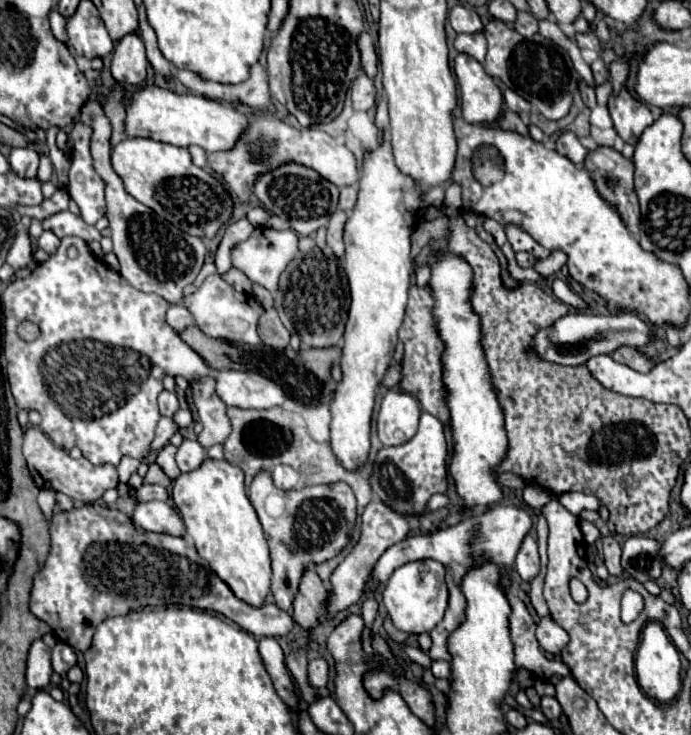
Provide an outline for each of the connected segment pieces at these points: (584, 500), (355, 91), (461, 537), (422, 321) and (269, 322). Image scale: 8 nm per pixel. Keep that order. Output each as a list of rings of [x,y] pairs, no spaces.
[[[563,493],[559,497],[561,505],[565,509],[569,509],[573,515],[579,515],[583,509],[599,509],[599,499],[593,497],[593,495],[587,495],[587,493]]]
[[[365,73],[359,75],[351,85],[351,101],[355,111],[367,111],[375,105],[375,85]]]
[[[499,503],[499,505],[489,507],[489,511],[481,511],[481,513],[463,517],[453,527],[447,527],[447,529],[441,529],[441,531],[433,531],[433,533],[413,535],[413,537],[403,539],[401,543],[391,545],[381,555],[381,559],[377,561],[377,565],[373,569],[373,577],[379,583],[385,583],[389,579],[389,575],[397,567],[405,565],[407,561],[435,559],[435,561],[445,565],[445,569],[447,569],[447,587],[449,587],[449,607],[445,611],[443,621],[429,633],[431,639],[433,639],[433,645],[429,649],[429,657],[433,661],[437,661],[437,659],[451,661],[451,655],[449,655],[449,649],[447,649],[447,639],[465,621],[465,595],[461,591],[461,579],[473,567],[481,567],[481,563],[497,563],[501,567],[501,589],[509,591],[515,555],[519,551],[519,545],[521,545],[523,537],[529,533],[529,529],[531,529],[531,517],[523,509]]]
[[[413,285],[409,289],[409,305],[405,311],[405,321],[399,329],[399,339],[403,341],[403,347],[405,347],[405,355],[401,361],[403,379],[401,379],[399,387],[401,387],[401,391],[407,391],[413,397],[417,397],[417,401],[421,399],[423,411],[435,415],[437,419],[441,419],[441,423],[445,427],[449,427],[451,419],[449,419],[449,407],[447,407],[447,387],[443,383],[443,363],[441,363],[445,345],[437,331],[433,305],[435,305],[435,299],[433,299],[433,291],[429,285],[425,285],[425,287]]]
[[[267,309],[259,319],[259,337],[273,349],[285,349],[289,345],[289,331],[281,323],[275,309]]]

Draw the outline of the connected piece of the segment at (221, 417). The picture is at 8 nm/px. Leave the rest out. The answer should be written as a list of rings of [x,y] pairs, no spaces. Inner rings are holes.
[[[195,379],[191,381],[193,405],[197,409],[197,419],[203,425],[205,441],[199,441],[203,447],[211,447],[215,443],[223,443],[231,431],[231,423],[227,417],[225,403],[215,393],[215,379]]]

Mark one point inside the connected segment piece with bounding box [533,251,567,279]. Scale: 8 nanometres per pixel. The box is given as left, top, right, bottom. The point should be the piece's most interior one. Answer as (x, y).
(548, 267)

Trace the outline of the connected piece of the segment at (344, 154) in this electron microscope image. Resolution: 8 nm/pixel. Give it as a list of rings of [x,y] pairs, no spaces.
[[[249,113],[249,127],[245,127],[245,135],[237,139],[233,151],[207,153],[207,171],[211,171],[241,205],[249,203],[257,175],[261,175],[261,171],[273,171],[273,167],[281,167],[281,163],[301,163],[337,187],[353,185],[359,179],[353,153],[337,143],[337,139],[319,129],[295,129],[267,113]]]

